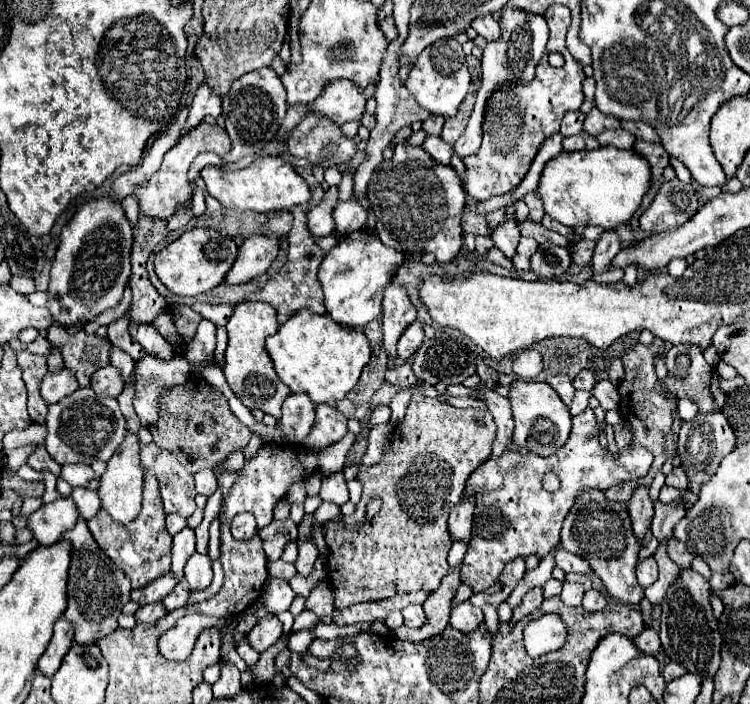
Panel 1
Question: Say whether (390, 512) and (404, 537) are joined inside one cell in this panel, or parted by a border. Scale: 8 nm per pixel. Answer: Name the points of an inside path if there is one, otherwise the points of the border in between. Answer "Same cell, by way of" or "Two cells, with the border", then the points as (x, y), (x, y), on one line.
Same cell, by way of (396, 525)

